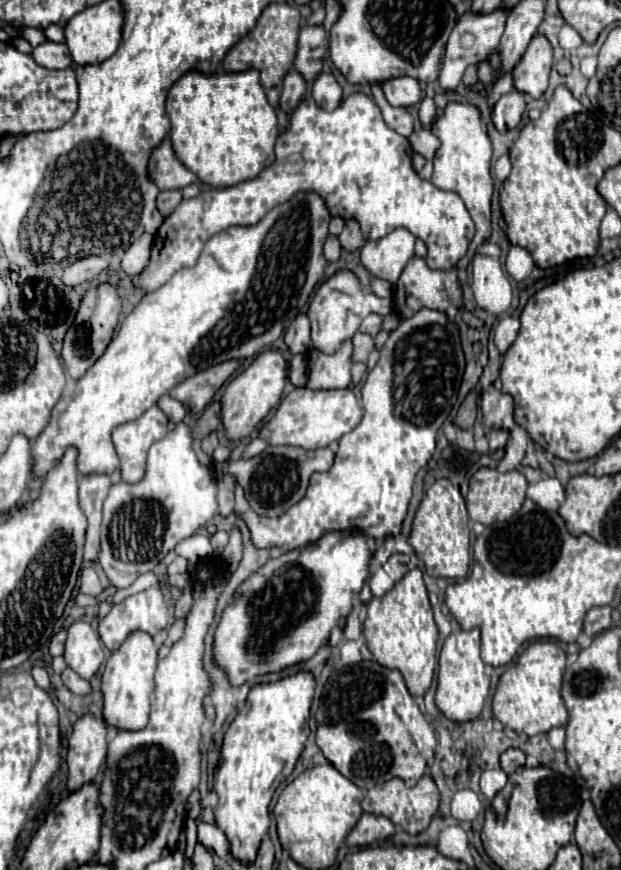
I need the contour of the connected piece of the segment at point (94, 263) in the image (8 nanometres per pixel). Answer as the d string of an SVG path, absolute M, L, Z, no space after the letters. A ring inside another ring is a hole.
M84 258L84 260L76 260L76 264L68 266L64 270L64 284L68 286L78 286L84 284L92 278L96 278L100 272L104 272L108 268L108 260L106 258Z

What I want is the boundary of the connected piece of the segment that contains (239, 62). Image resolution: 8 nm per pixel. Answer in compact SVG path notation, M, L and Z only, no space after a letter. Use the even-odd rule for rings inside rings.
M268 4L264 12L258 18L258 24L252 32L248 32L222 60L224 72L246 72L246 70L258 70L262 76L262 86L272 88L278 86L288 70L294 66L296 58L296 44L298 44L298 32L300 32L300 12L292 8L290 4Z

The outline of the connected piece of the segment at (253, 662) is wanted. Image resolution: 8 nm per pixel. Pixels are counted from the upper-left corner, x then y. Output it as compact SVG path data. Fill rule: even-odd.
M326 532L316 544L308 544L268 560L260 570L240 584L232 602L224 608L214 632L214 664L226 672L232 686L242 686L250 678L282 672L284 668L310 660L316 650L328 642L332 628L338 626L338 620L350 614L352 596L358 596L368 576L368 562L368 538L356 532Z

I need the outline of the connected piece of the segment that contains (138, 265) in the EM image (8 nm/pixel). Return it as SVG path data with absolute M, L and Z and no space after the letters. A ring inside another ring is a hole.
M142 236L140 240L136 240L136 244L132 244L124 258L122 258L122 270L128 276L136 276L140 274L150 258L150 246L152 246L152 236Z

